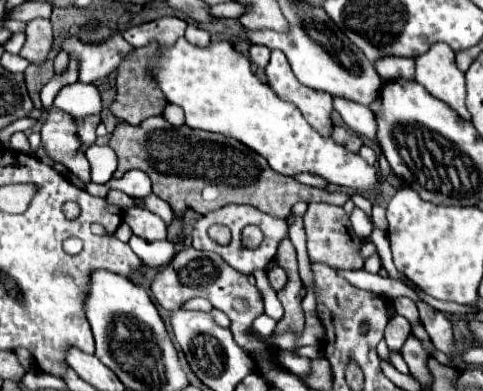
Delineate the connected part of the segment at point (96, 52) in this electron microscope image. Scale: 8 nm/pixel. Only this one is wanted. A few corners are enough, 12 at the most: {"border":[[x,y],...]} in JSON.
{"border":[[120,34],[102,44],[70,36],[62,48],[78,60],[78,82],[108,78],[132,52]]}

